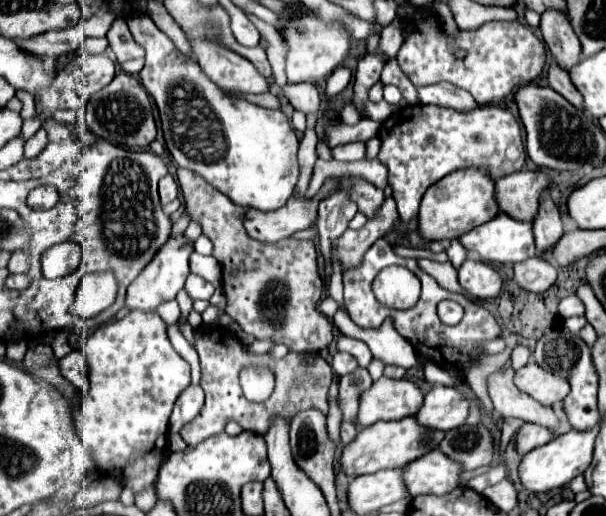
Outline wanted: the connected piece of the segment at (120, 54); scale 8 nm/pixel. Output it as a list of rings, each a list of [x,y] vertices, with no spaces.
[[[116,19],[110,26],[106,35],[110,48],[116,53],[118,63],[124,63],[124,55],[130,55],[132,59],[140,59],[140,57],[144,57],[144,49],[132,39],[126,21],[120,20],[126,19]]]

